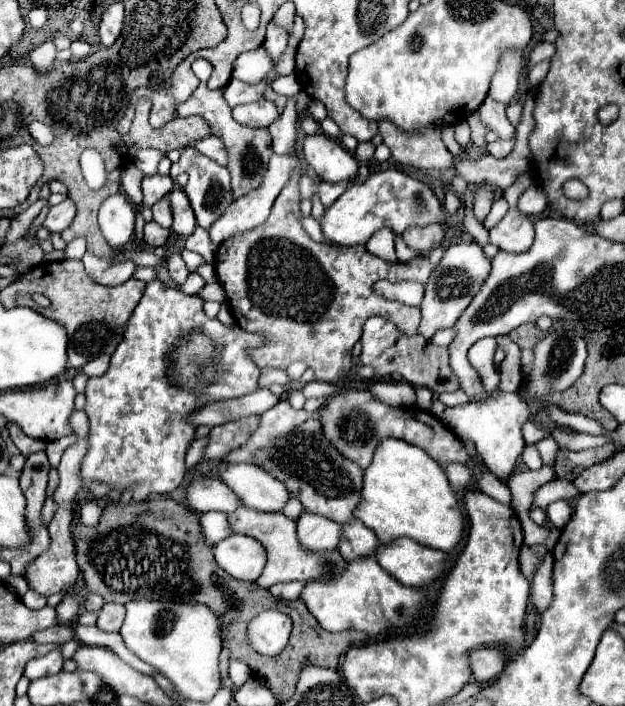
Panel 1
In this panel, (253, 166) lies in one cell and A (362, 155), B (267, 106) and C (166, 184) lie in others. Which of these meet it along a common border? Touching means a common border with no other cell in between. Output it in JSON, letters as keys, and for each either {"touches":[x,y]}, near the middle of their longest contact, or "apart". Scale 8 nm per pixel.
{"A":"apart","B":{"touches":[245,125]},"C":"apart"}

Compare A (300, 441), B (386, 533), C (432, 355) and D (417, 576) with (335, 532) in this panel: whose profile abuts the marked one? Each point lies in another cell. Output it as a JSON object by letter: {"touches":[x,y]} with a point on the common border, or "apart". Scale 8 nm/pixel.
{"A":{"touches":[323,516]},"B":"apart","C":"apart","D":"apart"}

